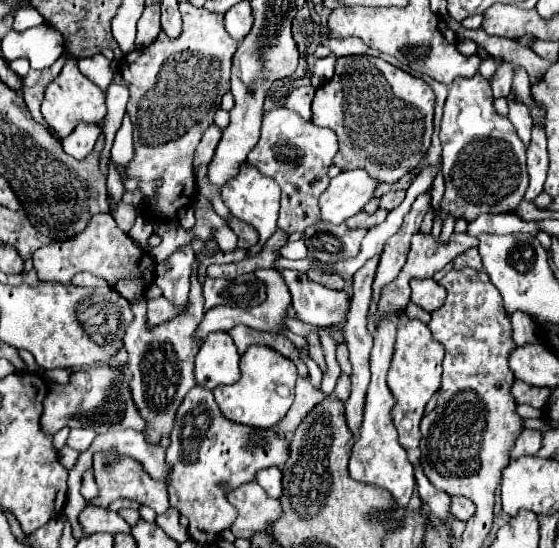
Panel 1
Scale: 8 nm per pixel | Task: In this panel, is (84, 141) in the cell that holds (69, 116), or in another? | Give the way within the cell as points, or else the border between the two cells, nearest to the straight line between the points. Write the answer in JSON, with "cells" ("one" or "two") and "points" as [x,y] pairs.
{"cells":"two","points":[[61,140],[65,139],[68,135],[70,135],[70,133],[74,130],[74,127],[76,127],[76,125],[79,122],[99,124]]}

